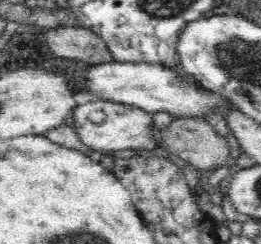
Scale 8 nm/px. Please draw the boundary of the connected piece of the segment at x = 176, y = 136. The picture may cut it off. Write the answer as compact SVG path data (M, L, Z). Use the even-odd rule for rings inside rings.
M174 118L170 126L155 137L158 142L164 141L166 149L173 155L177 155L198 170L215 172L222 167L230 170L232 165L236 165L236 157L232 155L228 138L220 135L204 118Z

